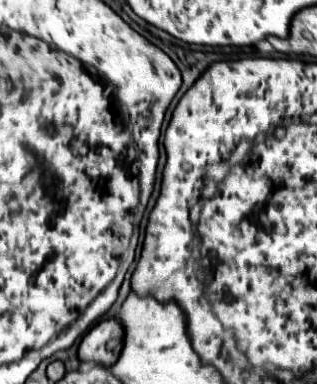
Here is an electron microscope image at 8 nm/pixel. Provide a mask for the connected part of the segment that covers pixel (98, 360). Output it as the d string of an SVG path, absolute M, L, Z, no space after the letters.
M103 320L83 336L77 350L77 358L79 362L113 366L121 354L121 346L123 346L121 324L115 320Z

